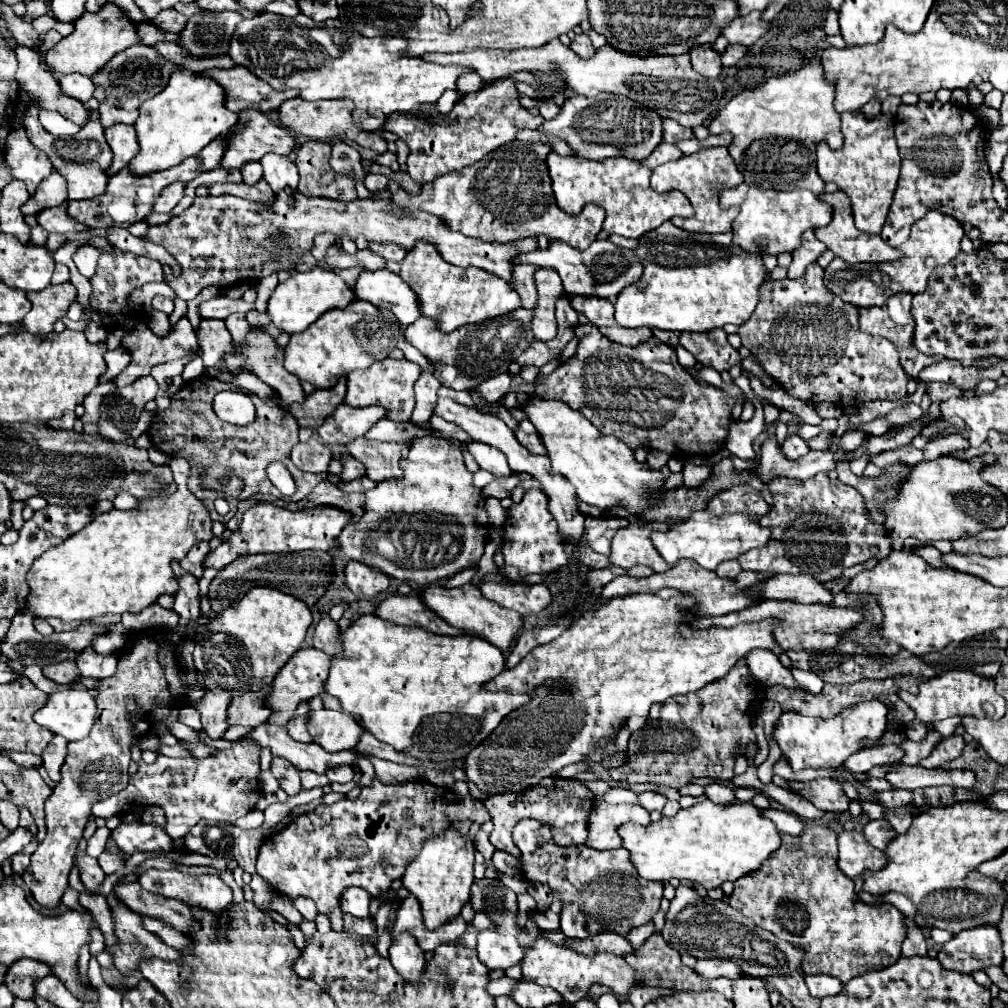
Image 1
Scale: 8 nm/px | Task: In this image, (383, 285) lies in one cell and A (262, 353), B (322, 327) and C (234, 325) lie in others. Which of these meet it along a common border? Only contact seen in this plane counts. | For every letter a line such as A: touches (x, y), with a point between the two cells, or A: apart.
A: apart
B: touches (369, 302)
C: apart

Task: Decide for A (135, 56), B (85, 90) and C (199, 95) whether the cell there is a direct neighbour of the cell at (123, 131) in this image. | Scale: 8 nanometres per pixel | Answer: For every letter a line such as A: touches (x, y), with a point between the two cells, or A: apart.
A: touches (120, 123)
B: apart
C: touches (136, 143)

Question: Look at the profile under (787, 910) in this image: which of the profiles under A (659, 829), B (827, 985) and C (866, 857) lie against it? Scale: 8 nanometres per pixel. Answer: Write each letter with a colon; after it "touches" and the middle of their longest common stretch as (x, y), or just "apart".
A: touches (763, 861)
B: touches (826, 974)
C: touches (837, 863)

